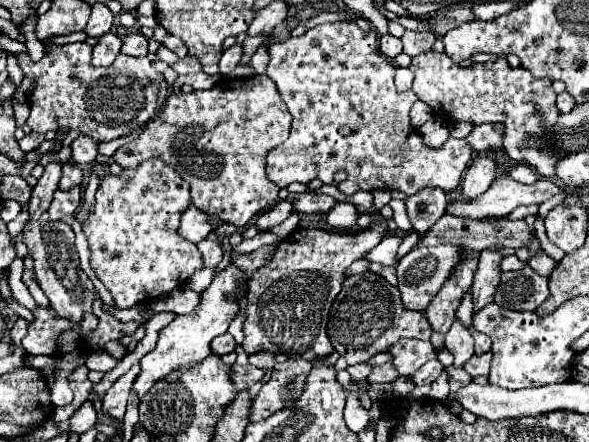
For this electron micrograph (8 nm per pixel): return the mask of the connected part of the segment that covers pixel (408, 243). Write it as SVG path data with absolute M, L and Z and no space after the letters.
M411 231L411 233L407 233L405 235L405 239L403 239L403 243L401 243L401 247L399 247L399 257L403 257L403 255L407 255L407 251L411 251L413 247L415 247L415 243L419 241L419 233L417 231Z

